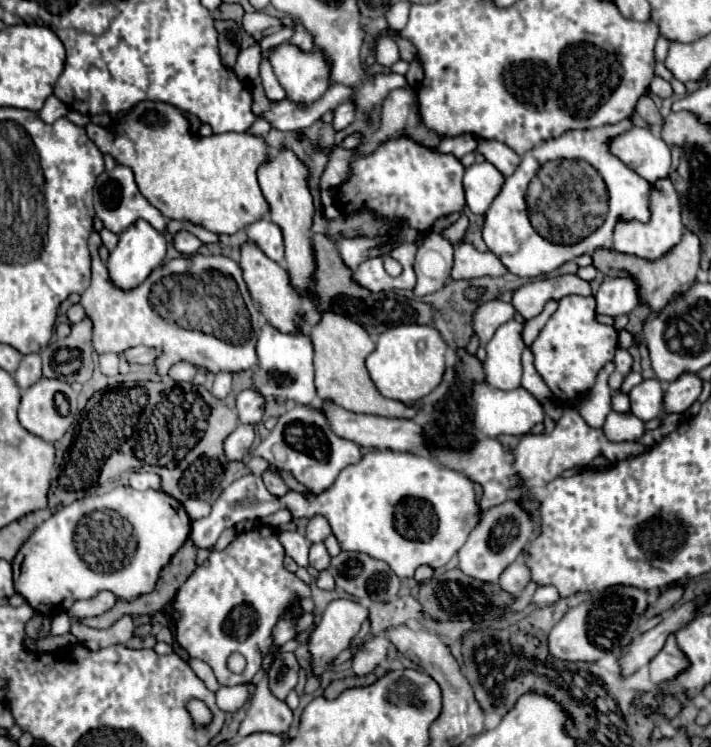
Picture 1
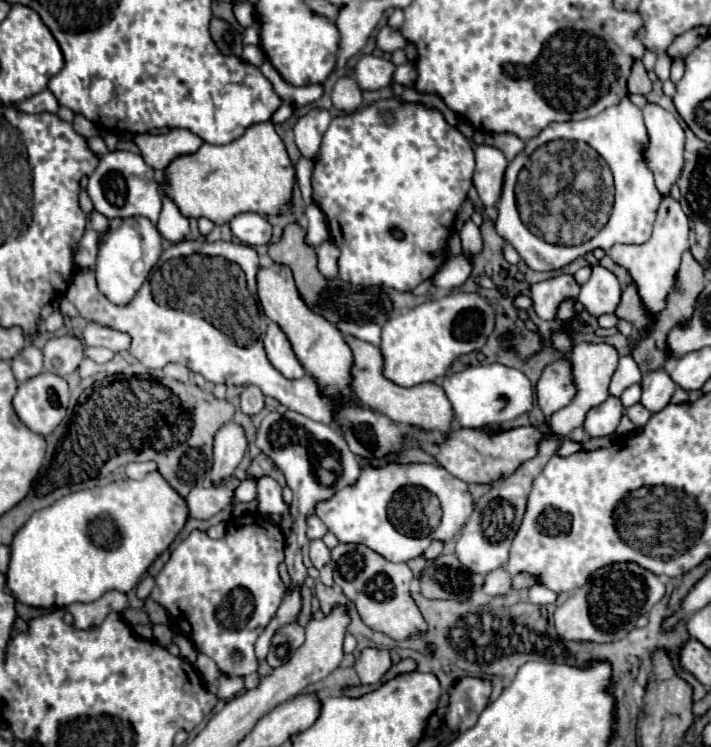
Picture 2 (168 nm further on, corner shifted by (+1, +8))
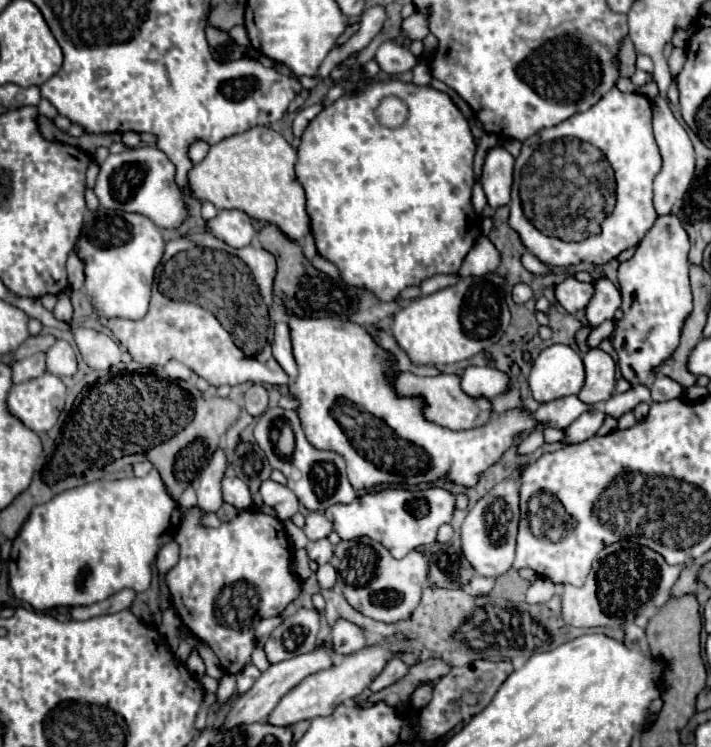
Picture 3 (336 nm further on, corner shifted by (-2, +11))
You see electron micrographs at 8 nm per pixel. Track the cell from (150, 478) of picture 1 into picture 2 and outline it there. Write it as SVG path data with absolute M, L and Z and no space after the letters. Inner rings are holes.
M148 461L148 463L130 463L130 465L126 465L126 475L130 479L142 479L154 469L156 469L156 463L152 463L152 461Z

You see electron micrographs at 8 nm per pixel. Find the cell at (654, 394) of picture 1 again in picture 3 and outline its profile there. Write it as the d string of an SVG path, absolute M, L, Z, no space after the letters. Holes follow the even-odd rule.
M657 376L655 382L651 384L653 402L667 402L667 400L681 398L681 396L683 396L683 386L667 376Z

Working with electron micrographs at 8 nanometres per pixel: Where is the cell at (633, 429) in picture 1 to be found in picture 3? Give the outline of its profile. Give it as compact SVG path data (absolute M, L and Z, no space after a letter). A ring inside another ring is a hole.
M591 408L587 412L583 412L569 428L565 428L565 444L579 444L585 442L589 438L593 438L601 424L605 422L605 412L601 412L599 408Z

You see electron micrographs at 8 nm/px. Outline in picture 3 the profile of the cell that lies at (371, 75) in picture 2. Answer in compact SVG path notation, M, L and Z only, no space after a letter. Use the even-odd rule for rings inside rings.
M389 40L379 46L375 60L385 74L401 74L413 70L413 66L417 64L417 58L409 52L409 48L403 48Z

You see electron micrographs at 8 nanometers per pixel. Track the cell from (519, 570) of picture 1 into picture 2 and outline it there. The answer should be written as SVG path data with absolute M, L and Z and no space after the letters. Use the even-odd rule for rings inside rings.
M502 567L484 575L484 587L482 591L490 597L498 597L498 595L504 595L508 589L512 587L512 577L510 573L506 573Z

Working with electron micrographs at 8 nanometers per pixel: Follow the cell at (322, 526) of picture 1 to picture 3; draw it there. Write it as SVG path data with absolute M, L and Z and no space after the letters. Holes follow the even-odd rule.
M309 512L309 516L305 518L305 536L309 540L321 540L321 538L327 538L329 532L333 530L333 524L325 518L323 512Z

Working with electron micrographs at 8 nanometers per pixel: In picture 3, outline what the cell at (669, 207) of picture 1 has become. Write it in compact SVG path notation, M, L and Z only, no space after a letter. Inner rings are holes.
M675 214L659 216L635 254L619 264L619 286L623 296L623 320L615 328L613 348L619 356L621 374L635 386L645 384L655 366L667 360L679 346L683 320L689 316L689 236Z

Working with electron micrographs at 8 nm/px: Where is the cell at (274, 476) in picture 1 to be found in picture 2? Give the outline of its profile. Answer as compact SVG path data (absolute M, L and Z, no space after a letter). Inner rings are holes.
M260 479L258 481L258 513L280 515L280 527L290 529L292 527L292 515L290 505L282 499L282 487L274 479Z

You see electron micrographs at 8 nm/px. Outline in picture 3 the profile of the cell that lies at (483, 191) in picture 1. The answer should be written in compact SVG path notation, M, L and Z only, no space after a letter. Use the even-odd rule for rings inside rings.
M495 146L487 152L481 184L491 208L509 204L513 184L513 156L503 146Z

